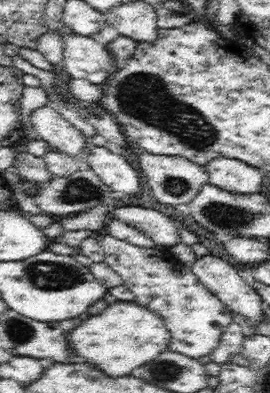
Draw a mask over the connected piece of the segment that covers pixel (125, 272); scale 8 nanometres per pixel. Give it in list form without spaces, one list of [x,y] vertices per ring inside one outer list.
[[[111,235],[100,238],[100,241],[104,252],[104,262],[121,276],[123,279],[122,284],[133,292],[135,301],[139,305],[161,314],[161,317],[163,317],[163,321],[165,321],[169,331],[168,348],[193,359],[202,361],[208,359],[219,344],[223,331],[232,322],[232,312],[223,304],[223,301],[219,300],[219,297],[211,293],[201,283],[190,267],[180,263],[163,248],[134,245]]]

